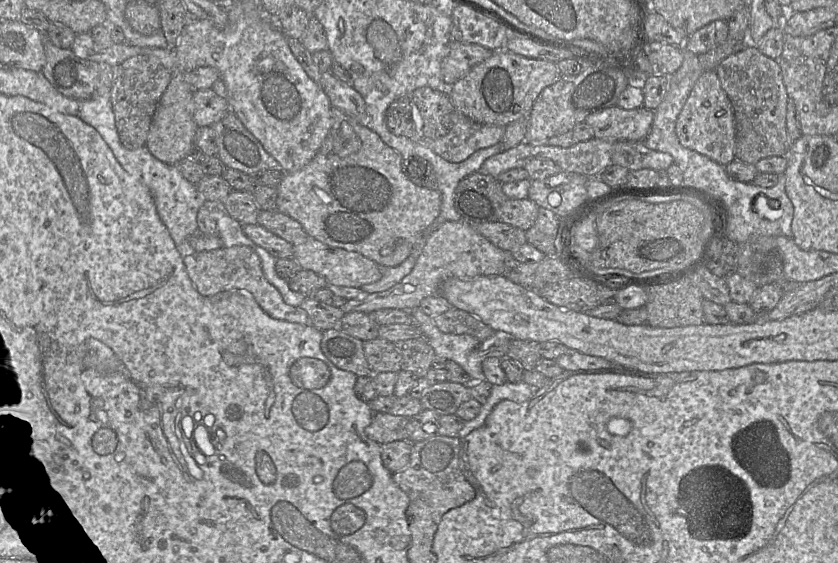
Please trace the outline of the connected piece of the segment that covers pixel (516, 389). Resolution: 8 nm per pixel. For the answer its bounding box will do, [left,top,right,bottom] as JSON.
[459,381,534,439]

